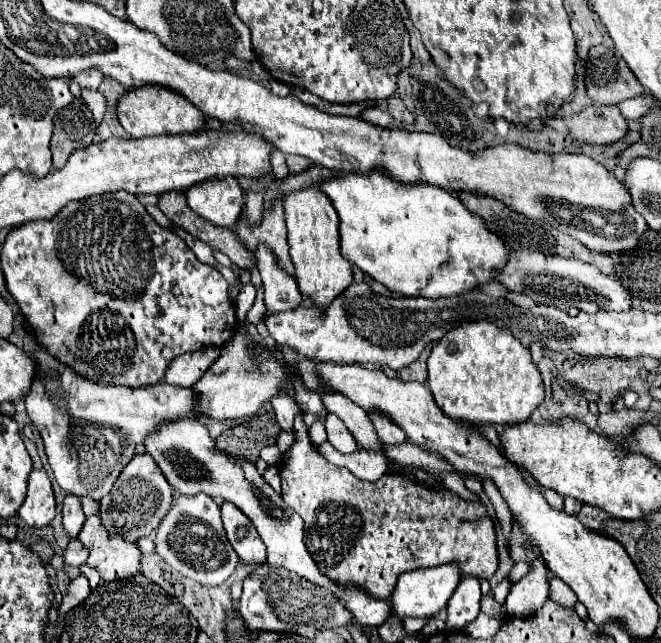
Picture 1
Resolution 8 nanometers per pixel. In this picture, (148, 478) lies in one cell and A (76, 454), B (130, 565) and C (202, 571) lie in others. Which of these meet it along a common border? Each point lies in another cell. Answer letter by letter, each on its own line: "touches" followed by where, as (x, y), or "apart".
A: touches (117, 476)
B: touches (111, 532)
C: touches (166, 513)

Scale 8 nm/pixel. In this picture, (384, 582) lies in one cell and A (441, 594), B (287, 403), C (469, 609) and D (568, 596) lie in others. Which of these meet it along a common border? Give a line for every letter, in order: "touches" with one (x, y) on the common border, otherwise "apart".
A: touches (425, 567)
B: touches (294, 418)
C: touches (472, 575)
D: apart

